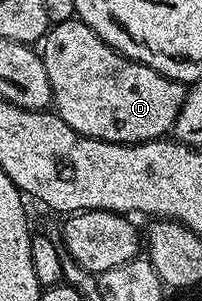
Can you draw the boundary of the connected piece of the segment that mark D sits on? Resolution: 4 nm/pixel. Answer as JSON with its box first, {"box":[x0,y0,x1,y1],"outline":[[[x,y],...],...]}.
{"box":[42,18,186,142],"outline":[[[79,18],[55,23],[42,39],[54,113],[76,134],[107,142],[155,142],[175,127],[186,86],[110,48]]]}

